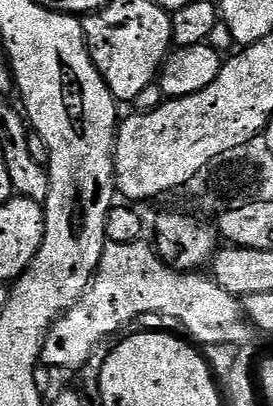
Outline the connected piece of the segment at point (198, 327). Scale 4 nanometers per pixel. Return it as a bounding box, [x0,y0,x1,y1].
[41,241,255,371]

